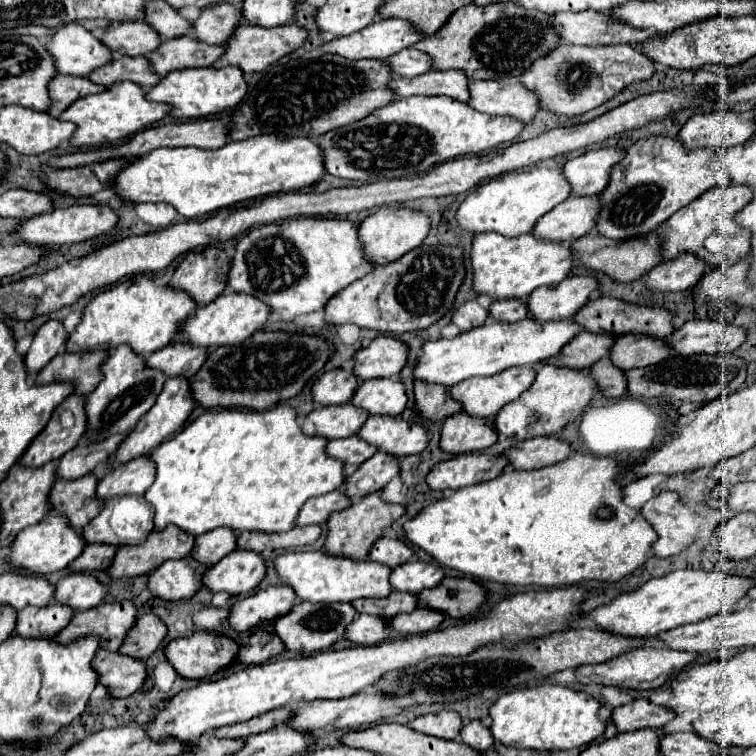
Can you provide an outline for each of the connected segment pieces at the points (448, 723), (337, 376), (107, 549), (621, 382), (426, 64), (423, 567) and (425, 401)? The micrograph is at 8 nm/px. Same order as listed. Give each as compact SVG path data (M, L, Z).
M442 710L438 714L424 714L408 722L408 726L416 732L436 736L442 740L454 740L460 734L462 728L462 718L458 712Z
M330 370L324 372L312 386L312 396L316 406L330 404L346 404L352 400L360 380L346 370Z
M88 544L84 552L70 564L74 572L86 572L86 570L106 570L110 568L118 546L110 544Z
M610 358L596 362L596 366L590 366L590 370L592 370L592 376L596 378L596 382L602 390L602 396L620 398L628 392L628 382L626 382L624 370L616 368Z
M404 48L402 52L386 58L384 62L390 66L392 74L408 76L408 78L412 78L416 74L424 74L432 66L432 60L424 52L420 52L416 48Z
M416 560L416 562L406 562L406 564L396 566L390 576L390 582L394 590L420 594L424 588L438 586L442 578L444 578L444 570L438 564Z
M416 380L414 394L416 394L416 410L420 412L422 418L440 422L462 410L460 402L450 396L448 386L438 386L438 384L428 384L424 380Z

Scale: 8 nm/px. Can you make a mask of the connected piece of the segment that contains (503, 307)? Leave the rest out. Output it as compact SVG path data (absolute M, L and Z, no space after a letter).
M504 298L494 302L490 308L490 318L500 320L500 322L518 322L528 316L526 304L518 298Z

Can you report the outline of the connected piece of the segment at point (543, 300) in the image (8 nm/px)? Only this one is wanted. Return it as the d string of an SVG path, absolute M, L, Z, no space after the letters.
M568 276L558 286L536 288L528 298L530 316L540 322L572 318L598 286L594 276Z

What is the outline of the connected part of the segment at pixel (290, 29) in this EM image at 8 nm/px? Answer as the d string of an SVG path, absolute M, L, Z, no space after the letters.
M240 22L234 30L234 34L228 38L224 44L224 54L218 58L212 68L224 68L224 66L238 66L244 74L260 72L268 68L270 64L278 62L282 56L294 52L300 48L306 40L306 30L298 28L296 24L286 24L286 26L274 26L274 28L264 28L264 26L250 26L246 22Z

